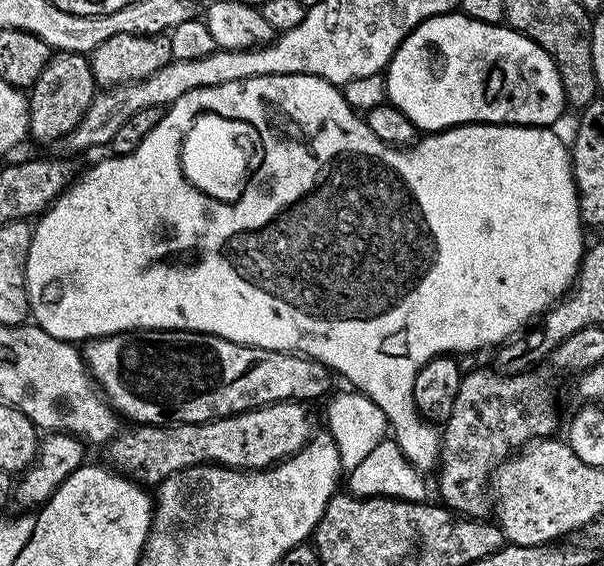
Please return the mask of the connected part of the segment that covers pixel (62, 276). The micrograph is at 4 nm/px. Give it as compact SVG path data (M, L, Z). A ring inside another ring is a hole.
M258 75L254 79L222 83L218 87L206 87L182 95L182 99L178 99L163 110L158 127L154 127L154 131L150 131L150 135L146 135L146 139L138 143L133 153L125 157L108 155L105 161L98 162L88 174L84 173L79 179L74 180L60 197L39 215L32 230L32 242L26 259L26 287L31 320L59 341L73 343L84 343L89 339L109 337L111 333L126 333L133 329L185 329L191 333L213 333L239 345L253 345L283 353L297 352L305 357L313 357L316 361L321 361L327 369L331 369L333 374L340 376L341 373L353 390L369 397L385 412L391 436L398 443L398 447L402 447L406 459L413 467L421 471L435 470L440 460L442 437L437 426L431 421L425 421L416 409L416 400L412 392L414 379L420 368L430 359L441 355L461 355L460 353L472 353L475 349L484 349L487 345L499 347L505 344L509 339L515 338L529 323L535 322L537 318L547 313L571 289L576 274L580 272L580 263L584 260L586 252L586 244L584 245L586 226L583 217L580 216L580 195L576 191L576 180L572 177L570 149L565 142L564 145L560 142L558 134L552 133L556 131L548 127L487 123L457 125L451 129L443 129L440 133L421 136L407 148L397 147L378 139L378 135L370 131L367 120L360 118L359 121L356 117L359 117L357 110L348 106L343 92L337 86L314 75Z

